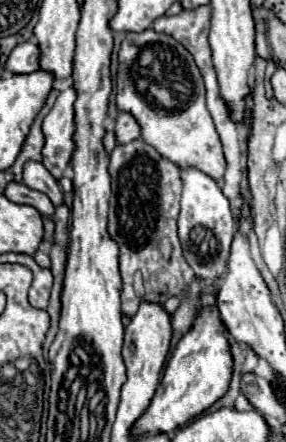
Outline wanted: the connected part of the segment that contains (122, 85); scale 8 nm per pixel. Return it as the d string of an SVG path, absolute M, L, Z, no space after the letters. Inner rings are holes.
M145 29L141 33L127 33L119 49L119 69L117 69L117 109L131 113L141 125L141 137L155 147L165 159L179 165L193 165L203 173L209 173L213 181L223 181L227 161L223 155L223 145L219 133L213 125L213 117L205 107L205 87L193 55L177 43L173 37Z

